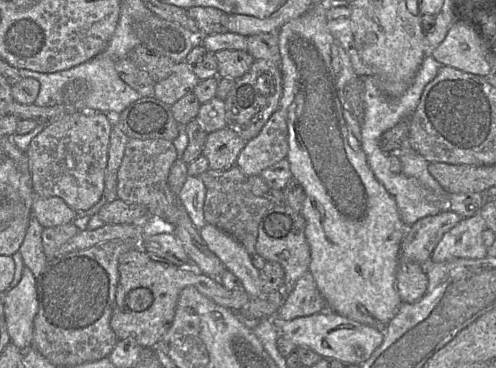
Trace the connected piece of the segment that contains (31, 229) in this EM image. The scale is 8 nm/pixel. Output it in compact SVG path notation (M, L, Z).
M32 216L24 240L19 248L25 267L28 267L37 279L47 264L41 239L42 230L42 226Z

